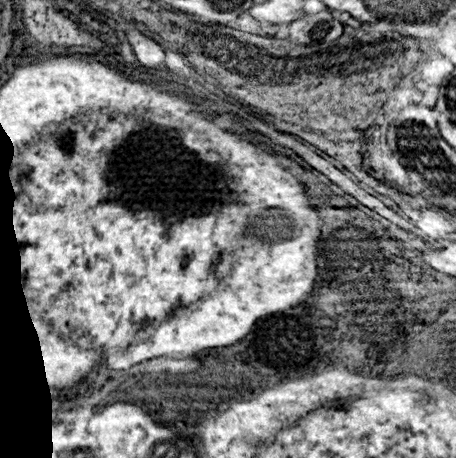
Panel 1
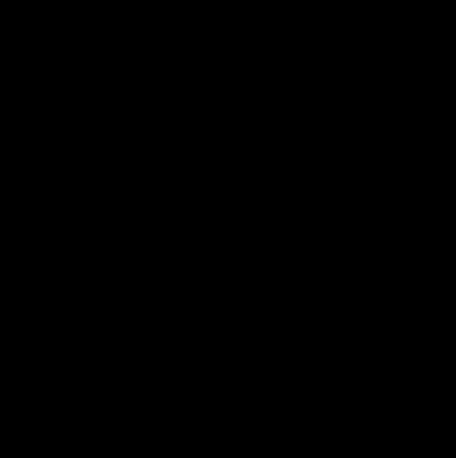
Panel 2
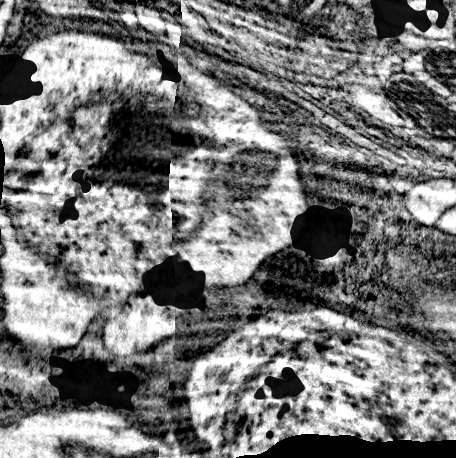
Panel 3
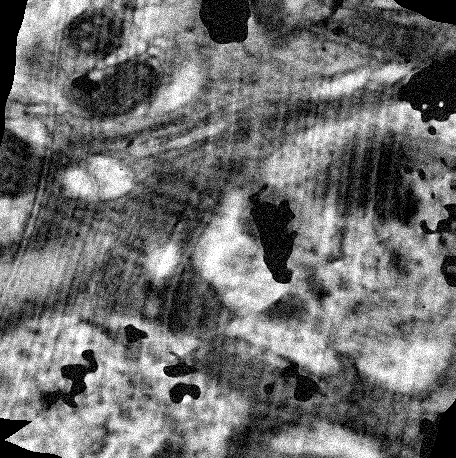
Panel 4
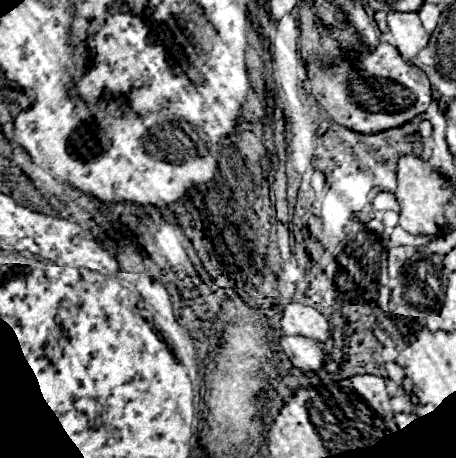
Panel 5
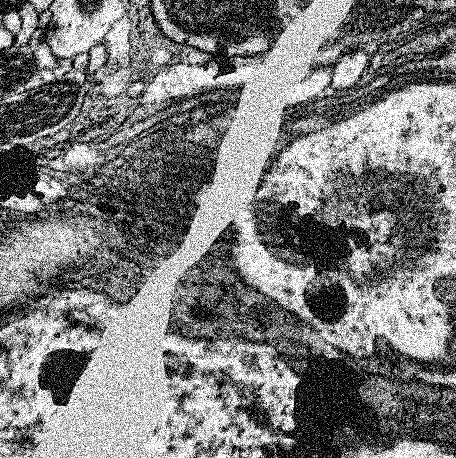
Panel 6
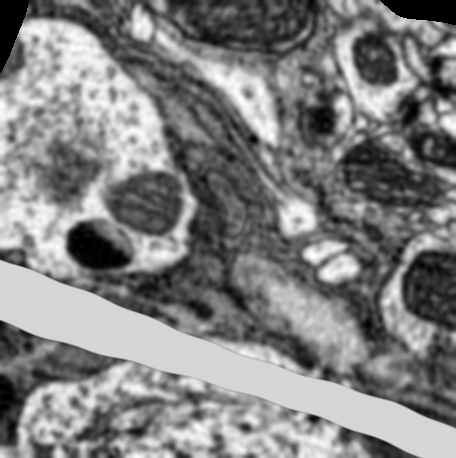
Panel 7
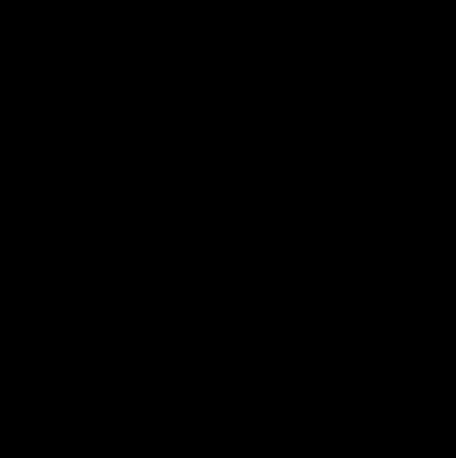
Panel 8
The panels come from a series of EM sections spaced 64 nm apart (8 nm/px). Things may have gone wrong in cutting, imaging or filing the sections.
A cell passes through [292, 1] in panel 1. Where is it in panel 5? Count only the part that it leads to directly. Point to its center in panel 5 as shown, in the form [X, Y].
[406, 29]

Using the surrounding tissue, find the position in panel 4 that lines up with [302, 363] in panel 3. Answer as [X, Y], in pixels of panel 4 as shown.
[117, 394]

